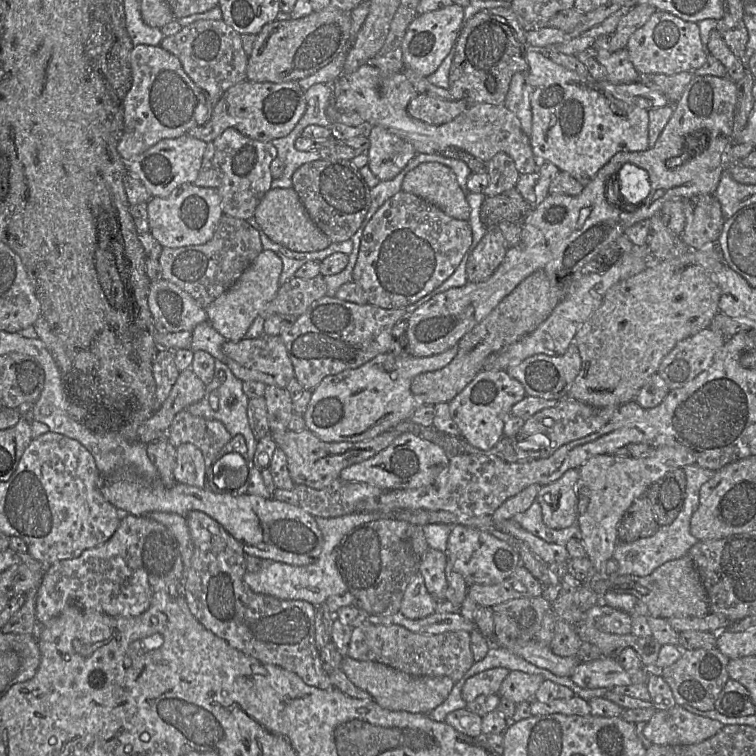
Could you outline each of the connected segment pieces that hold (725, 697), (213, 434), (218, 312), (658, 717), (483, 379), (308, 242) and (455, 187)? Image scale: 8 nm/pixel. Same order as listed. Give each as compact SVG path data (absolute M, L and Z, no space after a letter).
M731 678L720 692L714 709L729 717L741 717L755 714L755 706L749 691L738 681Z
M183 409L173 418L166 438L176 448L181 444L191 443L201 450L207 484L209 476L213 474L213 464L218 453L232 436L221 421L194 416L187 409Z
M264 250L256 257L241 277L222 295L205 308L207 322L227 341L238 342L245 335L266 305L271 302L279 288L283 263L272 250Z
M675 705L667 710L657 710L644 728L645 737L656 745L690 745L700 743L716 735L724 725L708 717L698 716L683 706Z
M485 369L449 402L450 417L465 441L482 451L490 451L504 436L504 424L511 415L512 407L526 395L522 384L508 375L506 370Z
M271 188L260 200L253 215L264 233L274 242L296 252L314 252L327 248L331 241L310 218L296 191Z
M424 162L409 171L402 191L419 196L455 219L470 218L470 206L456 175L441 163Z

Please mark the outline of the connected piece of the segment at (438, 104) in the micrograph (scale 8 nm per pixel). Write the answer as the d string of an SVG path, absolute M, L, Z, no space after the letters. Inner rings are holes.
M418 94L407 106L408 114L428 124L440 125L450 122L469 105L466 100L444 100Z

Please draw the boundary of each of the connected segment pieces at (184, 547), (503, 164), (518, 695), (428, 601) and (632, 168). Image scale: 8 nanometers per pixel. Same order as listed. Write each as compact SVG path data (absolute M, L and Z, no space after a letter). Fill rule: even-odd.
M152 512L148 517L164 525L179 543L182 561L184 565L184 581L187 570L190 568L193 555L193 542L185 516L176 513Z
M503 152L487 162L486 173L489 184L484 191L485 197L496 196L514 188L520 176L512 158Z
M518 670L510 671L502 681L497 694L515 704L531 701L543 681L544 678L541 675L528 674Z
M420 572L408 584L402 599L400 612L409 619L422 619L441 609L441 603L427 591Z
M624 164L616 175L616 192L625 204L641 204L650 193L647 171L634 164Z

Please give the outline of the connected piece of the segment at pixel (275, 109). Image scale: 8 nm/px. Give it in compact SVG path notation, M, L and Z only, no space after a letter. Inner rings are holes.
M246 79L227 89L213 105L209 121L191 128L187 134L208 143L232 127L249 138L271 142L287 136L301 119L307 107L304 94L305 91L298 81L273 83L252 82Z

